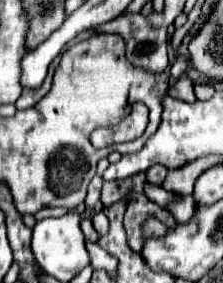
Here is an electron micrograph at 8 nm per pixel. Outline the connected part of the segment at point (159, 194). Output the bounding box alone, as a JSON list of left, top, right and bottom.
[146,185,176,205]

